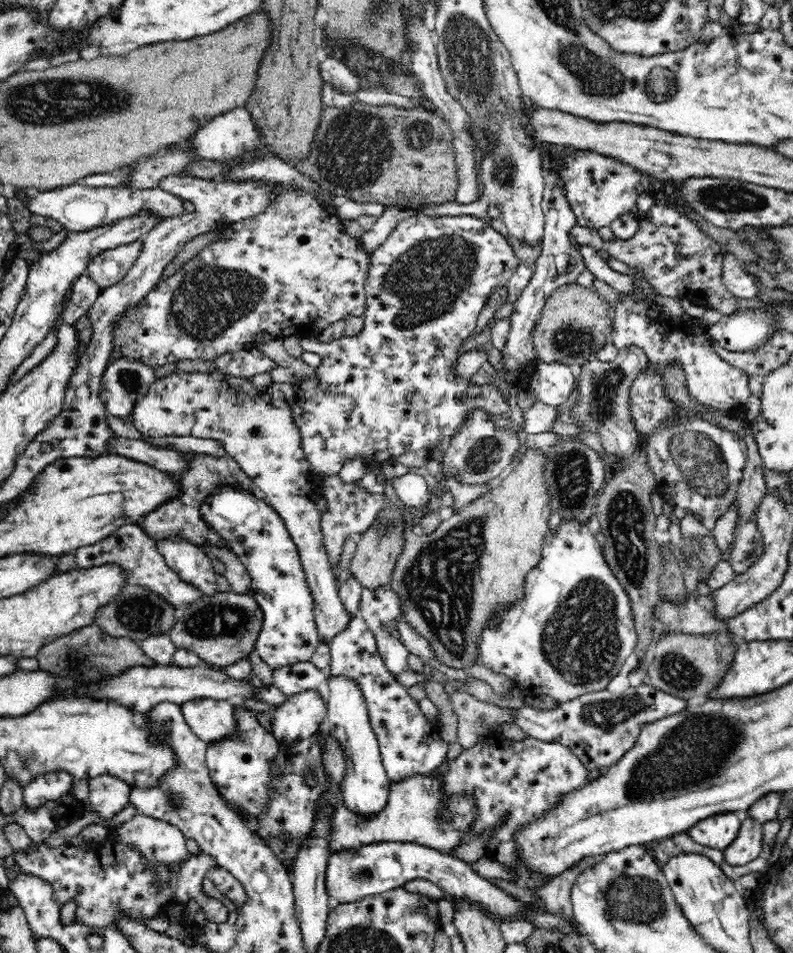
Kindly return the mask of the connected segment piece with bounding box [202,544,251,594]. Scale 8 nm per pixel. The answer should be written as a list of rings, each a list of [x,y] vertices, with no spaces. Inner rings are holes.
[[[206,544],[202,549],[207,555],[216,557],[222,562],[225,567],[225,572],[222,575],[227,578],[230,590],[238,594],[251,593],[251,579],[248,572],[245,571],[244,564],[241,564],[232,551],[226,549],[226,546],[220,548],[218,545],[209,544]]]

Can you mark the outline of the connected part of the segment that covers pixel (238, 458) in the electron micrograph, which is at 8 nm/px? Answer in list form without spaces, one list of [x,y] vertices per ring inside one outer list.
[[[178,370],[154,381],[147,394],[135,404],[132,423],[142,438],[193,436],[220,441],[227,456],[231,457],[253,480],[254,487],[263,495],[264,500],[282,517],[292,540],[296,543],[305,577],[314,597],[315,623],[320,641],[329,642],[348,626],[352,619],[351,613],[347,611],[340,598],[337,576],[323,545],[321,514],[316,510],[316,502],[322,493],[322,477],[315,474],[305,460],[301,435],[293,424],[289,401],[281,398],[274,399],[266,388],[256,388],[251,384],[249,378],[224,374],[219,370],[211,373]]]

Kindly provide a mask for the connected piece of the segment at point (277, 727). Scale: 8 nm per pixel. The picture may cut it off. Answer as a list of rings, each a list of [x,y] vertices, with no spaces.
[[[312,689],[289,696],[284,704],[272,711],[272,735],[278,744],[292,744],[307,739],[326,723],[326,706],[325,692],[322,690]]]

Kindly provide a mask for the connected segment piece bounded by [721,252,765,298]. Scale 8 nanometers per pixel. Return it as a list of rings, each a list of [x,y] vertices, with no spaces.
[[[725,252],[721,276],[724,286],[736,298],[754,298],[765,287],[754,275],[744,271],[742,265],[736,256]]]

